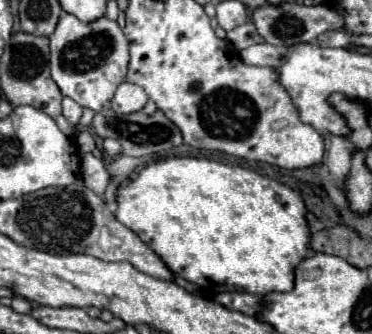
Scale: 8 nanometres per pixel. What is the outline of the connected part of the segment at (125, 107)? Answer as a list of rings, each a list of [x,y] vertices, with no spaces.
[[[121,83],[111,101],[111,109],[119,113],[135,113],[141,111],[147,103],[147,93],[133,83]]]

